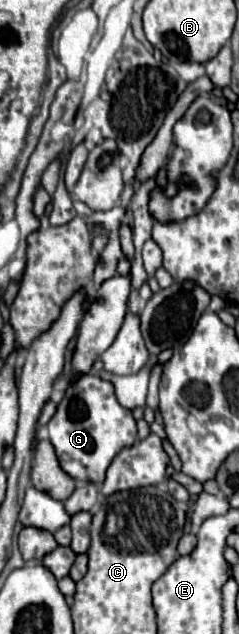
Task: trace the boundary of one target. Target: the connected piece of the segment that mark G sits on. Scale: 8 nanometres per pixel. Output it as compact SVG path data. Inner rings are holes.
M95 375L79 377L75 383L75 399L63 399L57 405L57 413L47 423L47 429L61 469L71 479L89 483L103 483L113 457L137 439L137 425L131 411L119 405L113 385Z

